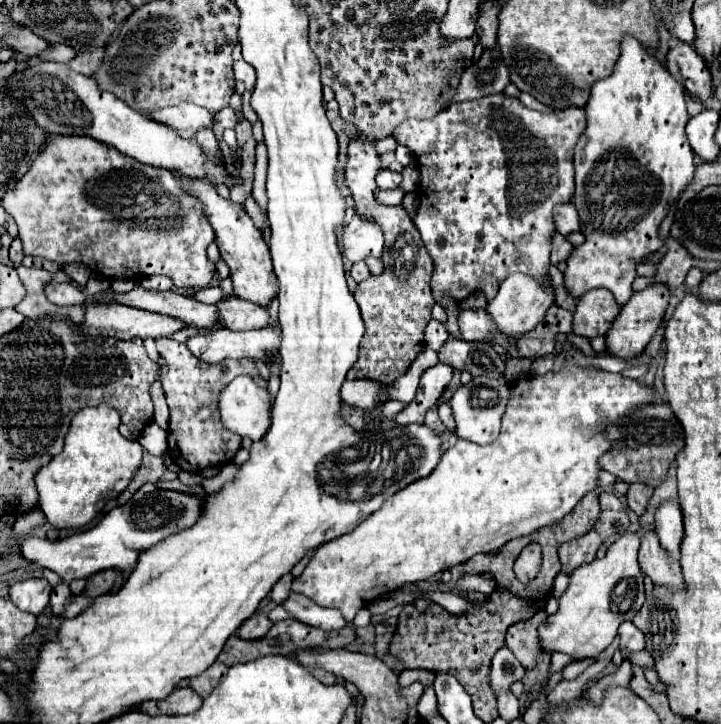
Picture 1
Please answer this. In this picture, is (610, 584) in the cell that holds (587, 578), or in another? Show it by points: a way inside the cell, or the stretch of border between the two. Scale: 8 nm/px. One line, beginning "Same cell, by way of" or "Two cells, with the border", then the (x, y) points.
Same cell, by way of (599, 588)

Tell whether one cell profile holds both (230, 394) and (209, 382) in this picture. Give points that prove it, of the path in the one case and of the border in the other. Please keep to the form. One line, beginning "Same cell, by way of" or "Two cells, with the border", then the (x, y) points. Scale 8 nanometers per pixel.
Two cells, with the border (242, 438), (240, 435), (229, 431), (221, 423), (218, 410), (218, 396), (222, 386), (227, 385), (235, 377), (239, 375), (253, 377)

